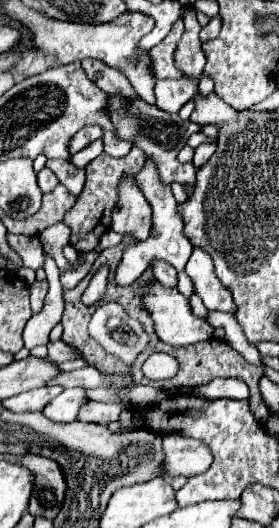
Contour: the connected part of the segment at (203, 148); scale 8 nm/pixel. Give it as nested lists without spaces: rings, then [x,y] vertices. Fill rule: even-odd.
[[[216,142],[204,143],[198,146],[197,149],[197,159],[193,161],[196,169],[199,169],[204,165],[211,157],[211,155],[216,151]]]

